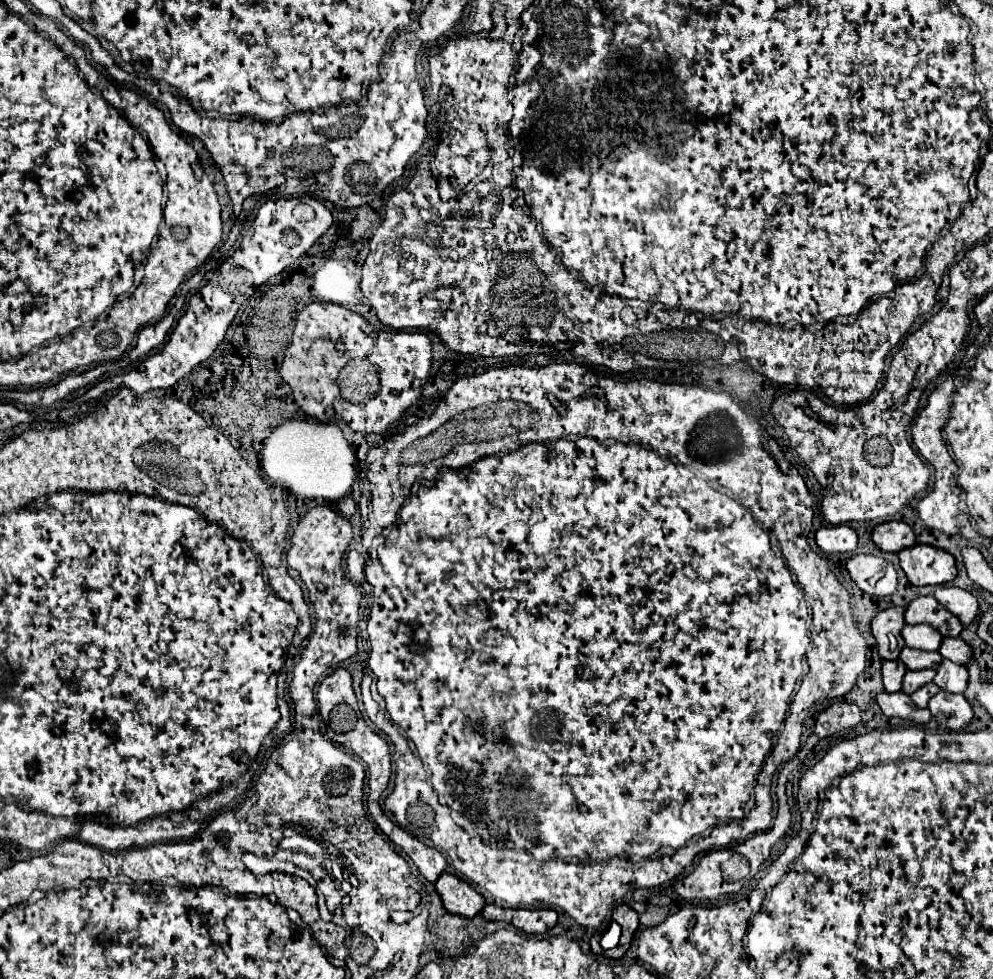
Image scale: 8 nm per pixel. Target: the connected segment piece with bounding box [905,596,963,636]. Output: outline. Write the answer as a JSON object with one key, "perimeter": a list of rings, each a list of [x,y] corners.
{"perimeter":[[[921,596],[915,598],[907,610],[905,610],[905,622],[907,624],[929,624],[939,630],[941,636],[959,636],[963,626],[951,612],[941,608],[933,596]]]}

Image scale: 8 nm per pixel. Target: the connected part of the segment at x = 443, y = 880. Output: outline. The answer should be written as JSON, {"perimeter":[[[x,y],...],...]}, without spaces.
{"perimeter":[[[443,872],[437,878],[435,888],[443,900],[445,910],[451,914],[457,914],[463,918],[473,918],[485,906],[485,898],[479,892],[475,892],[465,880],[457,878],[455,874]]]}

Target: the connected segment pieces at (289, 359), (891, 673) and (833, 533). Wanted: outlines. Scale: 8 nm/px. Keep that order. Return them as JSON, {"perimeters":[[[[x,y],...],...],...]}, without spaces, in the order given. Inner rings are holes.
{"perimeters":[[[[313,302],[295,320],[293,338],[281,364],[281,378],[293,388],[295,402],[307,416],[319,422],[341,418],[355,432],[385,432],[391,422],[417,402],[429,370],[431,342],[425,334],[371,330],[361,315],[339,304]],[[373,364],[379,368],[379,374]]],[[[883,660],[881,672],[883,672],[883,686],[887,692],[901,690],[901,682],[907,672],[907,668],[905,668],[905,664],[901,664],[901,660]]],[[[845,524],[823,526],[815,534],[815,542],[827,554],[853,554],[857,548],[857,534]]]]}

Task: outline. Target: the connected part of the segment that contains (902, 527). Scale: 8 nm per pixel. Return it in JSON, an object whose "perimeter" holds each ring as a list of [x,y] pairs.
{"perimeter":[[[891,520],[877,524],[871,532],[871,540],[883,552],[899,552],[915,544],[915,534],[905,522]]]}

